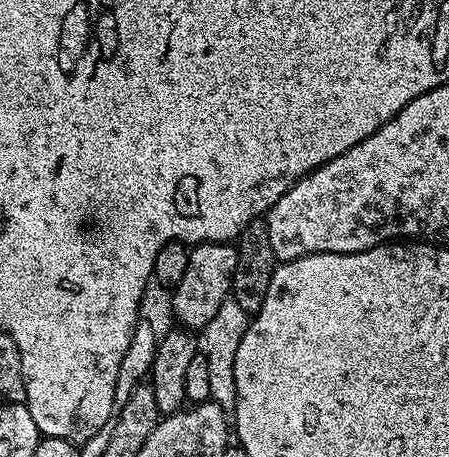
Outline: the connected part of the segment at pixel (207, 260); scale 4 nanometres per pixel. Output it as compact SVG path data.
M202 242L188 251L186 273L171 291L172 310L181 327L189 332L203 331L218 313L222 302L230 297L234 272L238 268L238 249L232 242Z

